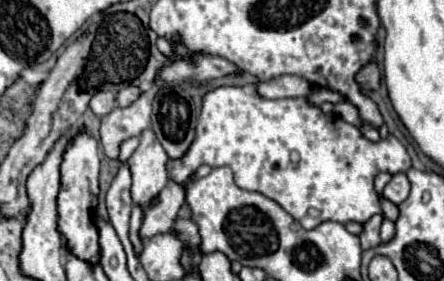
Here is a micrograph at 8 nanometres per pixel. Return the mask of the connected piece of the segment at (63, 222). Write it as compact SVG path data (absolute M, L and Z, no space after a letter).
M81 131L67 147L61 163L61 189L57 195L57 229L65 237L65 245L77 259L99 263L99 229L95 227L95 209L99 199L99 145Z

